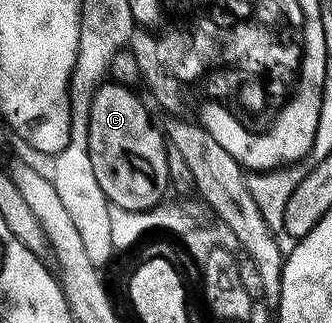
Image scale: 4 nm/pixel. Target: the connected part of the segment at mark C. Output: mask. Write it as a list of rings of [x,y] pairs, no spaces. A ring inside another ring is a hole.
[[[104,83],[95,90],[95,98],[91,100],[91,118],[89,119],[89,159],[93,161],[93,175],[97,177],[97,184],[101,187],[101,191],[105,191],[108,202],[122,209],[128,209],[134,213],[141,213],[145,209],[156,208],[164,200],[163,192],[168,192],[169,184],[167,179],[165,147],[163,145],[165,142],[164,134],[161,132],[160,126],[158,129],[151,122],[151,117],[147,114],[147,109],[143,106],[142,99],[135,92],[136,90],[134,88],[114,83]]]

